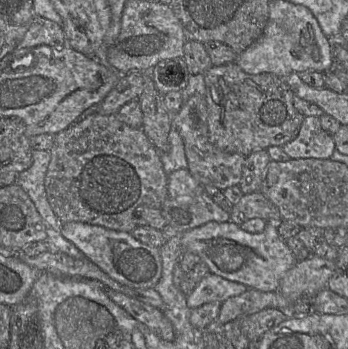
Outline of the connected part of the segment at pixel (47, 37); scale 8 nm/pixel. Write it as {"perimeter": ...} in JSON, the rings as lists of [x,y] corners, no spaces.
{"perimeter":[[[34,16],[16,49],[27,49],[42,45],[59,49],[64,47],[66,42],[63,28],[58,23],[40,16]]]}

